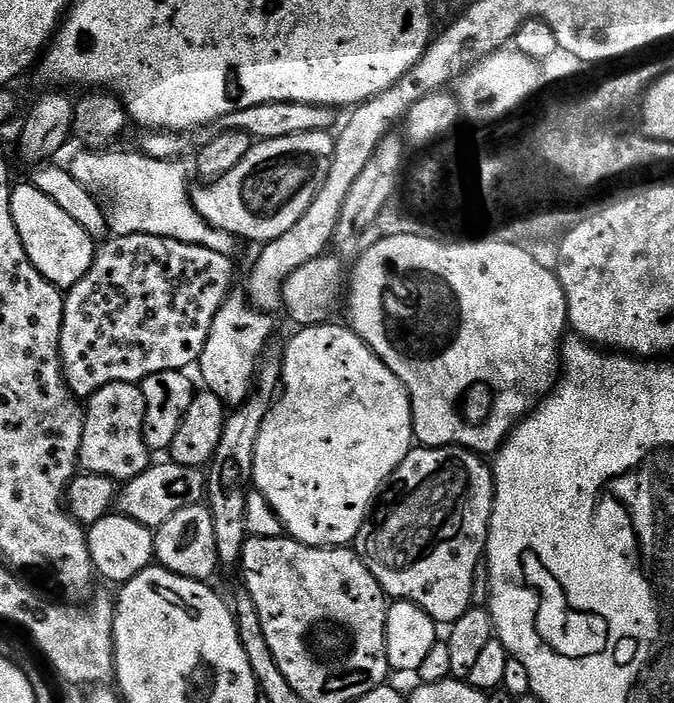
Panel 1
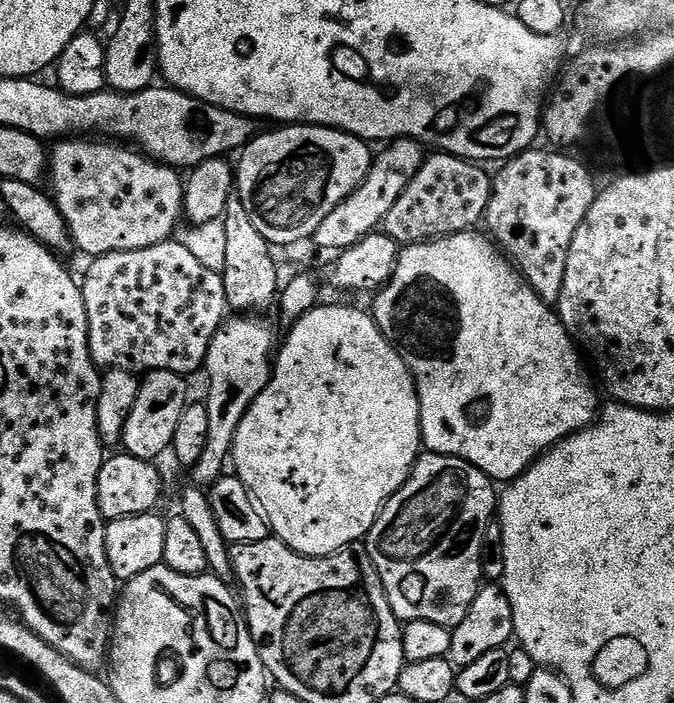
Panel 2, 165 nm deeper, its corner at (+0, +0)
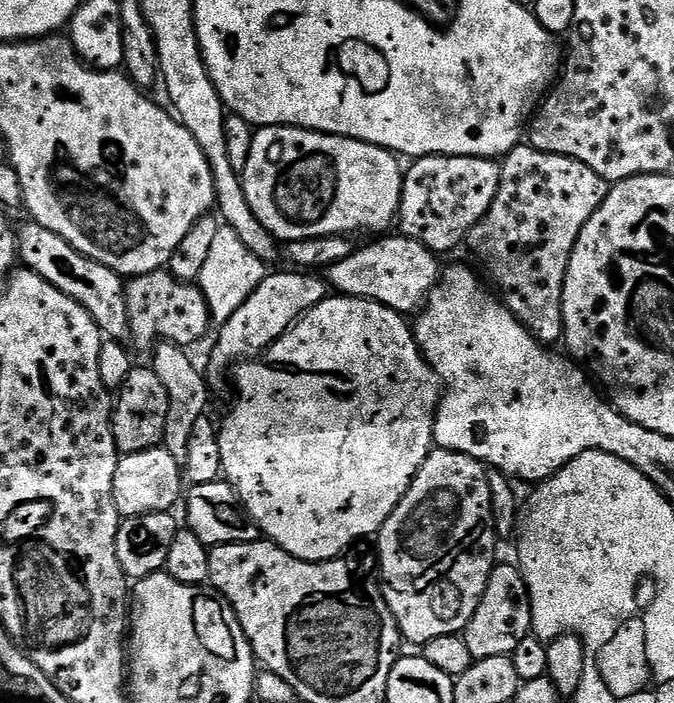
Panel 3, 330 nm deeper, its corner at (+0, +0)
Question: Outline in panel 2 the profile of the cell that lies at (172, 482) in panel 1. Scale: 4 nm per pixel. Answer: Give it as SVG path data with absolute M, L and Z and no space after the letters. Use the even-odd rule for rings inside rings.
M236 314L225 319L211 340L204 360L203 371L208 382L204 403L207 406L209 433L202 458L194 469L194 475L201 480L197 481L204 486L215 483L223 475L242 418L258 394L269 384L275 345L274 328L270 321L256 316L259 315Z

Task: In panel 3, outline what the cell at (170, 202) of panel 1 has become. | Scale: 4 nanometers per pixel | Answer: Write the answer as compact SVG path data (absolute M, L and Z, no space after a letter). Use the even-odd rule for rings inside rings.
M226 226L218 230L198 281L199 290L208 303L208 313L212 316L213 325L221 326L226 323L227 319L233 317L234 312L254 294L265 278L264 268L266 268L265 261L259 260L248 250L242 238L234 234L234 230Z

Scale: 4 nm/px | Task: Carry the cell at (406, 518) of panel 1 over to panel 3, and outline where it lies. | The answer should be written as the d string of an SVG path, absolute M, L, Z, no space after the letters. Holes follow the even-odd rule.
M433 447L412 479L412 485L390 518L386 518L380 527L376 542L376 548L380 551L379 579L386 589L384 601L394 614L401 637L407 643L409 640L412 644L423 646L434 638L463 633L474 610L478 610L478 602L498 560L492 495L485 465L466 454Z

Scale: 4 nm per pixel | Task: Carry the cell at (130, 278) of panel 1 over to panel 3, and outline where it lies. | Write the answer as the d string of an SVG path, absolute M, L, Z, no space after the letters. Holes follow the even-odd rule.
M167 270L131 277L124 290L124 301L128 307L128 331L140 348L167 342L186 349L192 342L209 335L212 316L199 287L178 279Z

